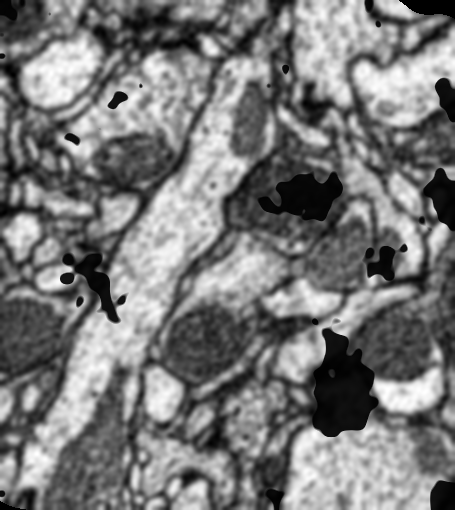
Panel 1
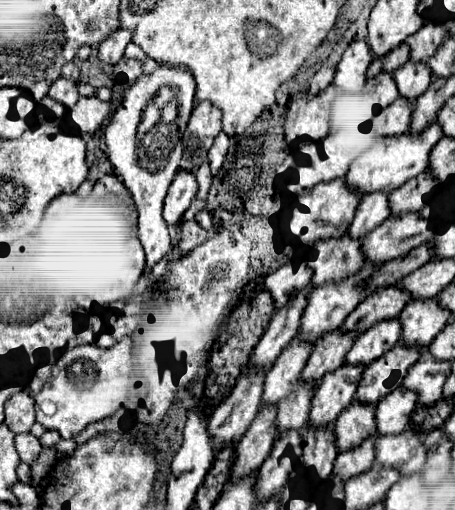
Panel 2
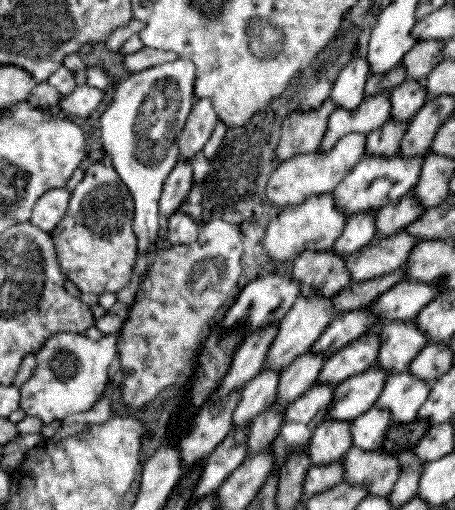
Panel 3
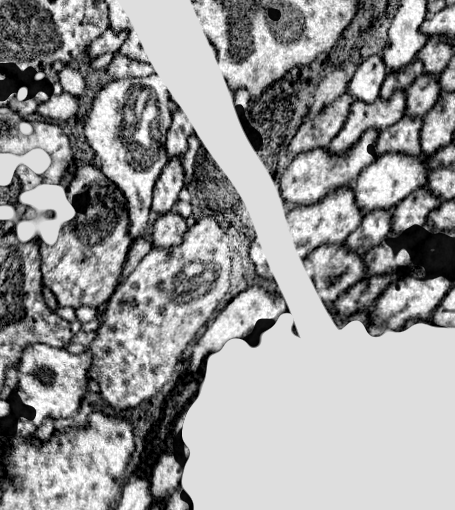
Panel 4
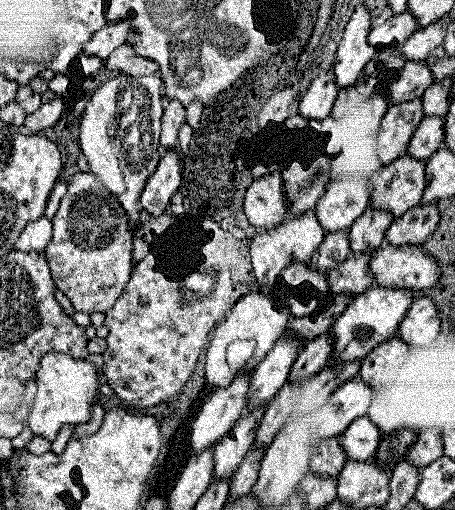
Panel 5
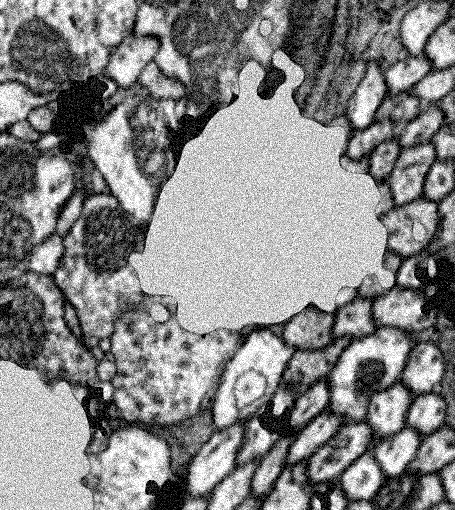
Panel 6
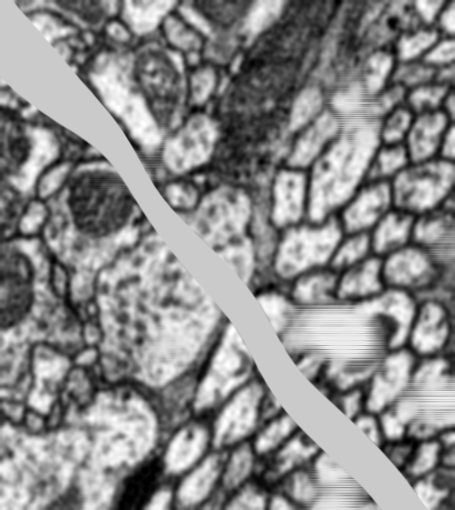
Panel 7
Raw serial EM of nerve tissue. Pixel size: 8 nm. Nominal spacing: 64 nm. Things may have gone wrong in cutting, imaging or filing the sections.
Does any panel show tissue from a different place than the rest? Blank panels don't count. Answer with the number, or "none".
1

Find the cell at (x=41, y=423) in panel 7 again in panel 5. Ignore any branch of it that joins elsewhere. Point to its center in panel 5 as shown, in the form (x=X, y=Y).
(x=37, y=446)

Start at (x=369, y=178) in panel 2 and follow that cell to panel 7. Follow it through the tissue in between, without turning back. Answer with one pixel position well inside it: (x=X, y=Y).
(x=374, y=199)

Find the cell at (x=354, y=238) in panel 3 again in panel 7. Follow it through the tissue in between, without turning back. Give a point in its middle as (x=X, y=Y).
(x=355, y=248)

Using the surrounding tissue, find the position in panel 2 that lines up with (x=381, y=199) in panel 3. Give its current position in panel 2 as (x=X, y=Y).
(x=388, y=189)

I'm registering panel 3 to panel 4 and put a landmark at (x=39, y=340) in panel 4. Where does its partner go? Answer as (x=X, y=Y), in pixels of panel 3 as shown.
(x=62, y=326)

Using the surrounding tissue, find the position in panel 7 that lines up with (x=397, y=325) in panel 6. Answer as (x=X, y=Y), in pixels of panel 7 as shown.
(x=413, y=277)

